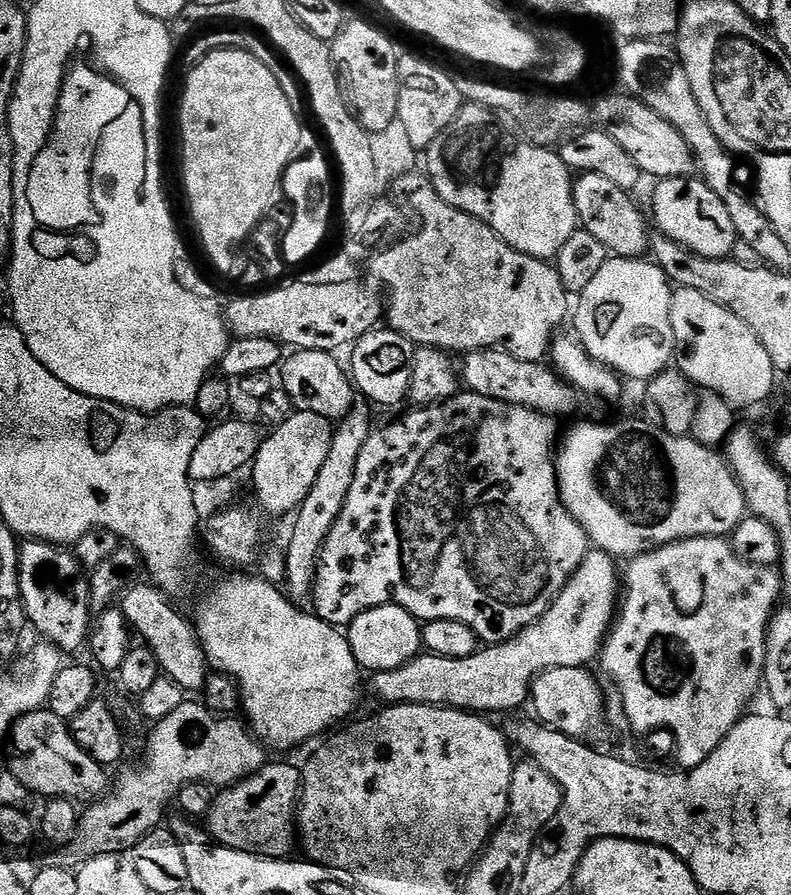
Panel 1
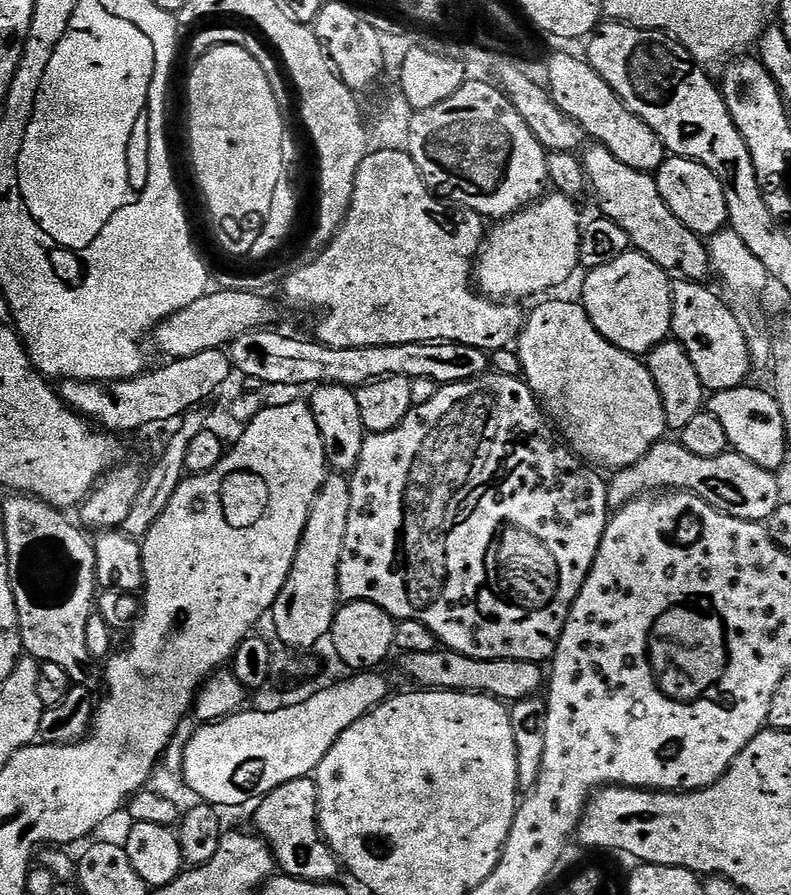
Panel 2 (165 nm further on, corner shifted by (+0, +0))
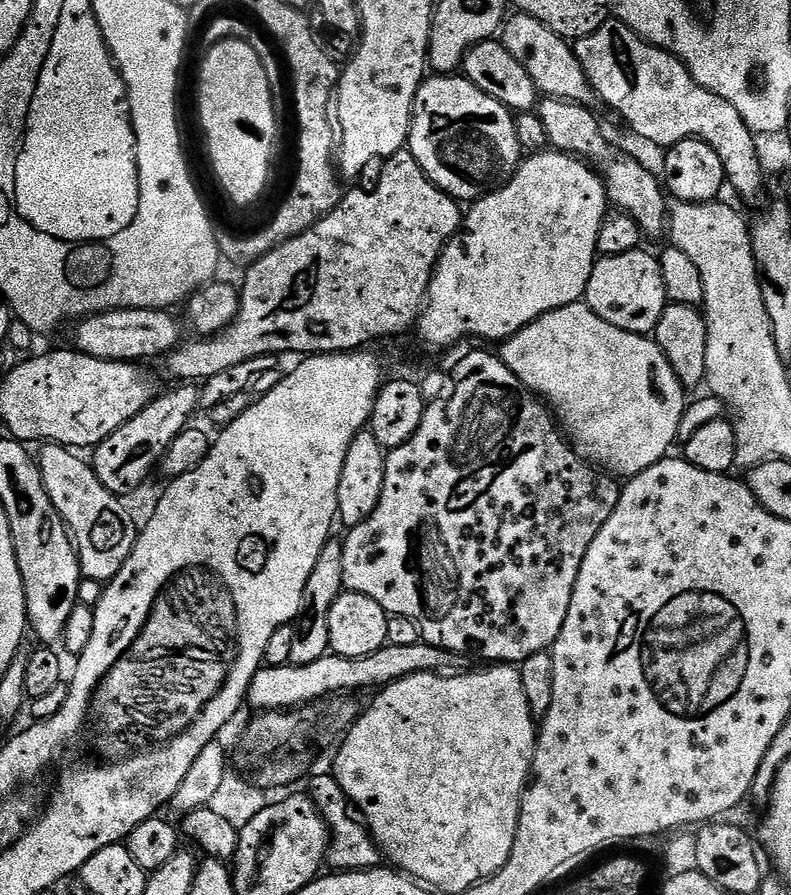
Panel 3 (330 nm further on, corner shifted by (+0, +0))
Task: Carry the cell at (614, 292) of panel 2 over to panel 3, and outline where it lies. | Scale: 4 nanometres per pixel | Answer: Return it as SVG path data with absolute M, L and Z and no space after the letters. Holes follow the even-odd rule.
M644 251L600 256L592 267L584 300L588 307L594 310L594 314L610 322L610 326L618 326L618 330L627 332L652 334L655 333L664 309L668 307L670 301L666 294L666 286L662 282L659 259Z

